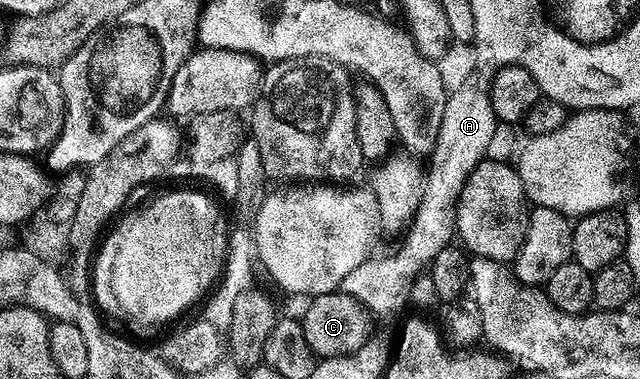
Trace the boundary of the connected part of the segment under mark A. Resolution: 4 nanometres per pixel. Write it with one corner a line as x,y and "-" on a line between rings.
480,24
475,26
472,43
472,67
460,86
449,91
438,142
432,151
425,171
425,182
418,210
415,212
402,245
394,254
368,257
361,265
350,270
340,283
339,291
354,297
369,313
388,316
398,313
406,304
406,294
412,280
427,269
438,252
450,244
455,237
456,208
466,178
485,159
488,146
493,142
498,121
493,110
492,80
503,68
503,64
480,37

